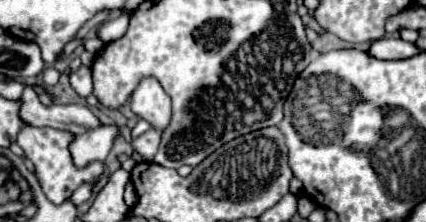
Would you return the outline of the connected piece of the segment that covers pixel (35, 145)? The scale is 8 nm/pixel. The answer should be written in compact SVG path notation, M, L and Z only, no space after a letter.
M25 127L21 129L17 143L19 147L25 151L27 159L33 161L35 165L35 175L43 187L43 193L47 195L49 201L53 203L63 203L69 199L69 195L87 181L97 179L103 173L103 163L91 163L85 169L77 169L71 161L71 155L67 151L69 139L73 139L73 135L65 133L65 131L57 131L57 129L49 129L49 127Z

